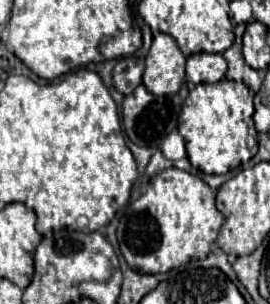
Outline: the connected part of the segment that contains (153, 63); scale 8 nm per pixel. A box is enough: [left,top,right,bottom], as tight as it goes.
[142,34,186,96]

